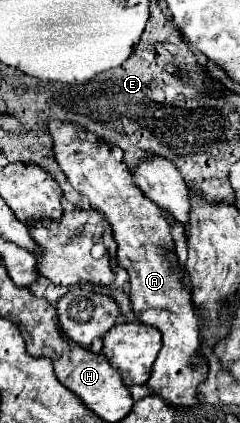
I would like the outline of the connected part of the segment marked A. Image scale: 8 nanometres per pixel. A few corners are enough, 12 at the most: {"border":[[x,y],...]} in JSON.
{"border":[[50,121],[70,185],[112,227],[136,317],[162,333],[146,387],[200,405],[208,377],[170,225],[120,147]]}

